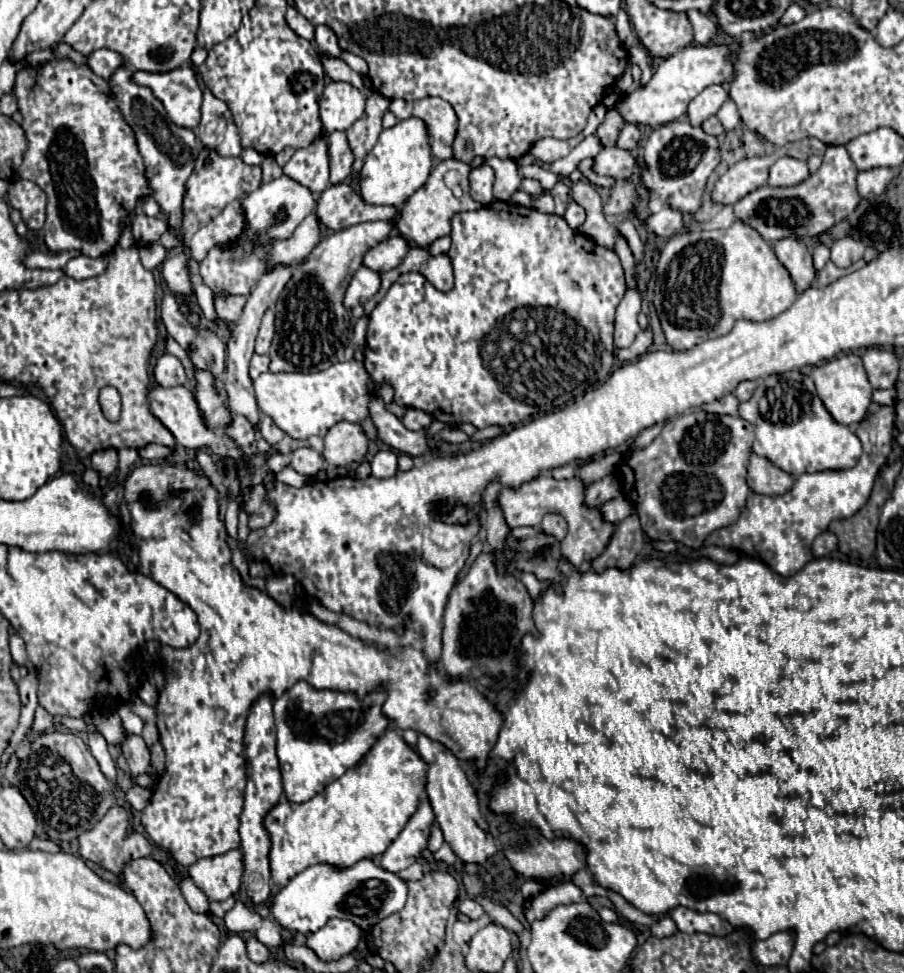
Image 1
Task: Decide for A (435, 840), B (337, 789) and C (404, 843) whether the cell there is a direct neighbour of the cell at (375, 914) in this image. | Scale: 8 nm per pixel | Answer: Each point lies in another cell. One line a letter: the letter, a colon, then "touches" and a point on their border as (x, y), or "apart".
A: apart
B: touches (327, 863)
C: touches (385, 868)

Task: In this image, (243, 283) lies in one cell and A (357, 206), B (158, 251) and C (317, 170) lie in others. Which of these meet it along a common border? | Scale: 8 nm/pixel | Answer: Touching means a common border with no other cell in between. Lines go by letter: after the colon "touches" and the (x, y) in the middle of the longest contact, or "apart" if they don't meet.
A: touches (315, 203)
B: apart
C: touches (299, 183)

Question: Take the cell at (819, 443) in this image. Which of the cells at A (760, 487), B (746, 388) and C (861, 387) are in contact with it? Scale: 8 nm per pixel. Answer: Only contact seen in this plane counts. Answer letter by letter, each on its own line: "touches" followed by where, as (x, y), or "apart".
A: touches (773, 464)
B: touches (751, 394)
C: touches (823, 403)

